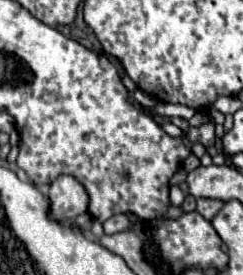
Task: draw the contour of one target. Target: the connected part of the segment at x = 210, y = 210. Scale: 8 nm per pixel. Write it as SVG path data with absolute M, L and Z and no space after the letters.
M197 199L197 213L201 213L207 221L211 221L221 209L223 209L223 201L217 199Z

